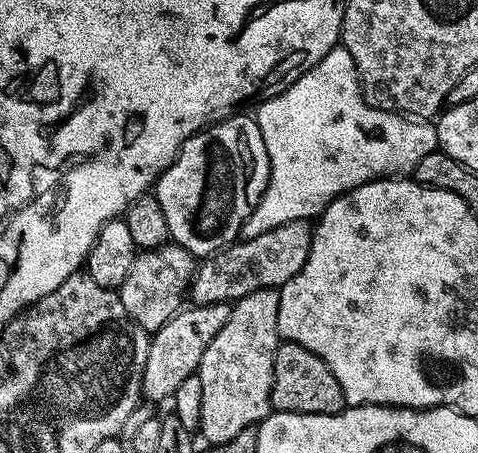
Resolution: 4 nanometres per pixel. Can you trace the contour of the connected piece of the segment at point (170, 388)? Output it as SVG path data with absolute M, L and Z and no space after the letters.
M215 302L209 306L193 305L191 309L181 309L179 314L151 335L146 352L146 368L142 372L140 385L143 397L149 403L157 404L156 402L164 402L167 398L168 401L175 399L182 380L199 371L202 352L206 352L210 340L218 336L222 324L226 324L226 320L230 320L232 315L232 306L227 302Z

